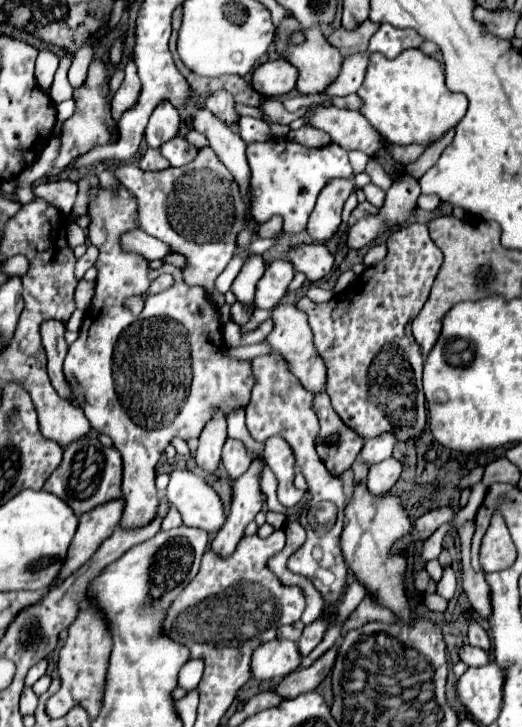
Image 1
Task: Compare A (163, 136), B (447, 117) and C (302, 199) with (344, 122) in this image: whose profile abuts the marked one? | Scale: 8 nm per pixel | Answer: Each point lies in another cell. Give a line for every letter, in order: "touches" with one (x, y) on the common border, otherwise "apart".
A: apart
B: touches (373, 126)
C: touches (340, 146)

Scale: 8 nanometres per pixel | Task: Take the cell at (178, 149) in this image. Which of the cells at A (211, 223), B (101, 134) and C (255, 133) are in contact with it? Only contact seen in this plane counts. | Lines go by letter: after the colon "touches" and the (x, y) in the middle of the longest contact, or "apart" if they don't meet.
A: touches (186, 163)
B: apart
C: apart

